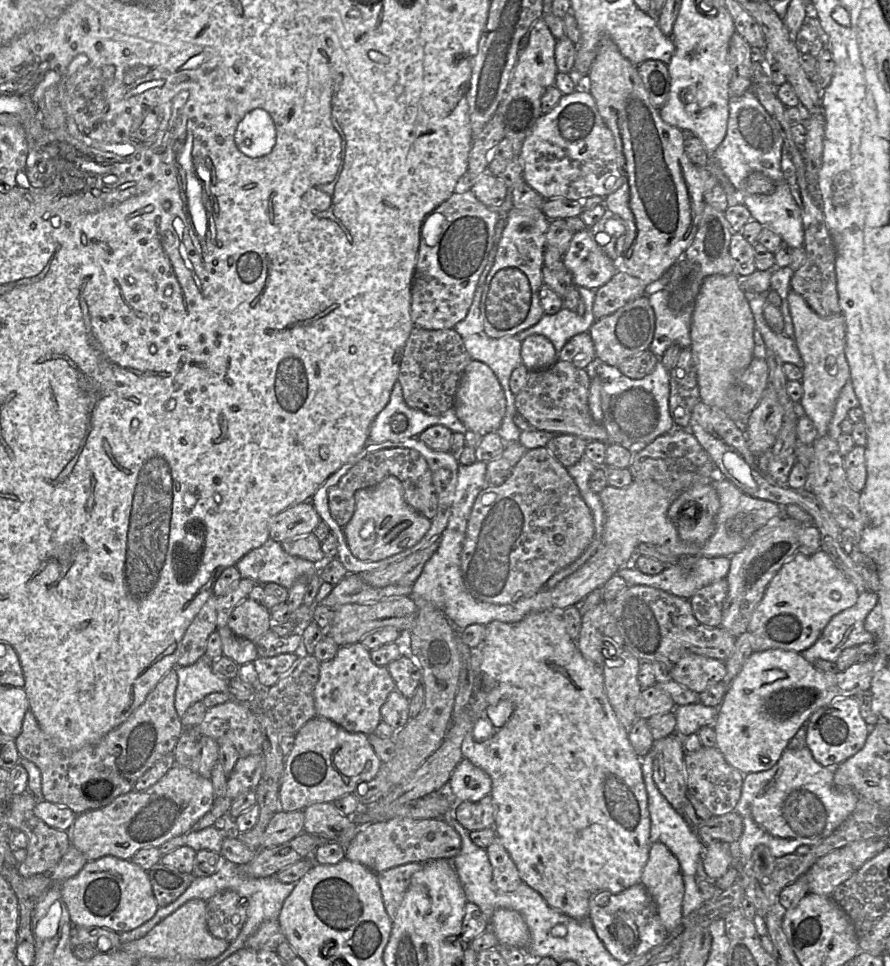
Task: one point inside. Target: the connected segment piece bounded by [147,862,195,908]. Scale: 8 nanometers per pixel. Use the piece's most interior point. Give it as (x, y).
(168, 884)

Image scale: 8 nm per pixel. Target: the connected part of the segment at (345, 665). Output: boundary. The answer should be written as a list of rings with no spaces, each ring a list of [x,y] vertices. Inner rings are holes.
[[[355,643],[339,647],[332,660],[320,663],[319,680],[314,689],[316,717],[327,718],[351,733],[374,734],[375,729],[382,722],[381,707],[396,686],[387,667],[375,665],[370,652],[361,643]]]

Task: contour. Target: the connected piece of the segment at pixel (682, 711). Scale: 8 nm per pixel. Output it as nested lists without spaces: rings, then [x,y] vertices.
[[[702,703],[675,706],[676,734],[686,737],[697,734],[703,726],[713,726],[718,716],[717,707],[708,707]]]

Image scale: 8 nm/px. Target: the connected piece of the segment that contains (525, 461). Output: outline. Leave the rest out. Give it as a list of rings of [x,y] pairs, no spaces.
[[[545,447],[529,449],[512,469],[509,478],[499,486],[487,486],[477,496],[466,529],[461,553],[461,573],[465,591],[476,601],[491,604],[510,604],[536,594],[557,571],[574,562],[591,544],[595,536],[595,525],[589,507],[582,499],[579,489],[557,459]]]

